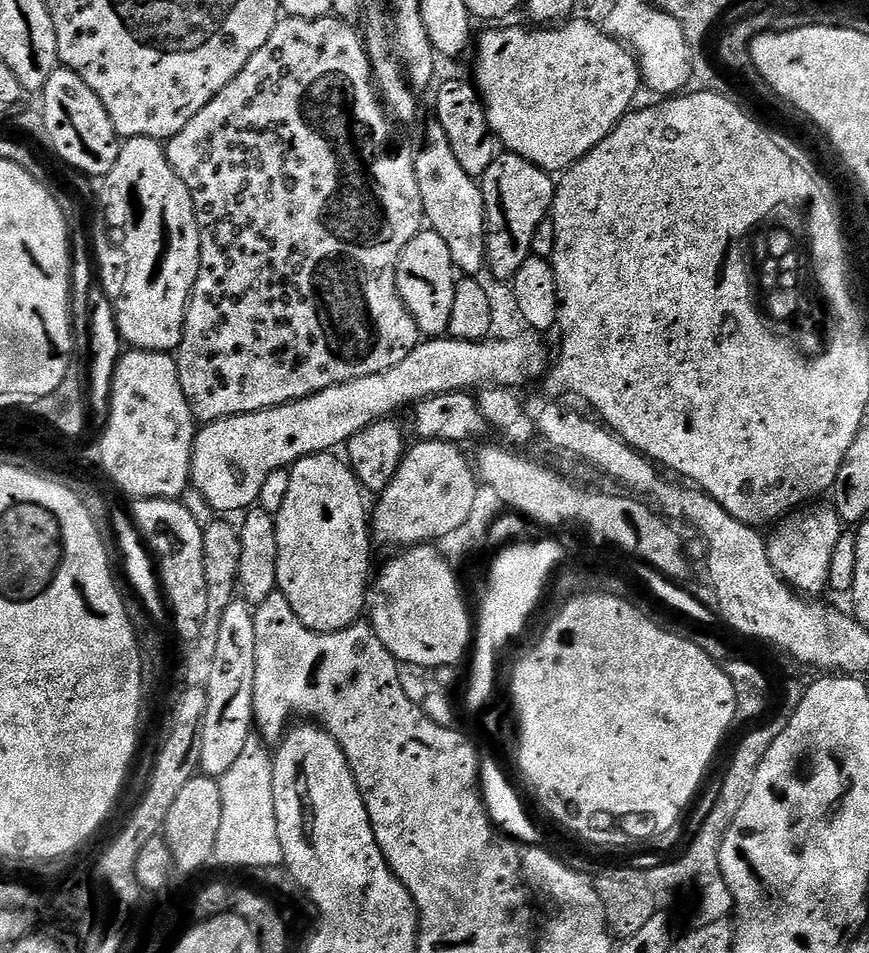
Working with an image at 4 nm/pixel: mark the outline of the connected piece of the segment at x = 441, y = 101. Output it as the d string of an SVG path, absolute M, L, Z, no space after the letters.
M471 79L444 80L438 84L435 85L437 88L434 119L442 126L442 130L446 130L446 138L450 138L450 150L454 150L462 170L466 170L466 174L471 176L483 178L486 170L490 170L490 162L494 162L498 154L498 141L488 125L480 92Z

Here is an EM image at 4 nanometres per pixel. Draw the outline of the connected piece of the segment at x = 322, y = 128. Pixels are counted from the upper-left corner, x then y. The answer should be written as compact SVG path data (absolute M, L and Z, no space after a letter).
M331 15L319 17L317 20L281 19L274 26L270 38L266 38L262 50L254 53L250 62L246 62L246 66L242 66L242 70L232 79L230 86L226 86L226 90L219 92L209 104L202 106L202 110L198 110L198 114L194 114L194 118L190 118L190 122L186 122L186 126L182 126L180 133L167 141L168 161L174 170L174 174L178 174L178 178L182 178L182 182L186 182L186 190L190 190L190 198L194 202L194 210L198 218L198 230L200 231L198 278L194 282L194 290L186 310L182 342L174 355L178 366L178 382L182 382L182 394L186 394L186 402L190 406L192 415L196 417L201 425L213 424L215 420L221 420L227 416L241 416L251 412L261 412L267 408L277 408L283 404L289 404L295 400L318 394L335 384L345 384L351 380L366 378L370 374L382 374L386 370L390 370L390 366L398 366L398 362L402 362L402 358L406 358L406 354L410 354L410 350L414 350L416 345L421 343L420 328L414 322L410 310L404 305L396 289L396 263L398 258L402 254L406 242L410 242L410 238L417 236L426 224L422 194L418 194L418 178L414 174L416 152L404 141L403 134L396 132L397 125L390 119L372 79L372 64L368 61L368 52L364 49L361 33L357 29L355 32L352 27L351 23L333 18Z

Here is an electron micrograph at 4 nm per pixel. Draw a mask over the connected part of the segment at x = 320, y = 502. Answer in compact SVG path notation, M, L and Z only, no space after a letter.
M320 452L316 456L304 456L298 463L292 465L288 476L288 489L284 492L284 497L280 500L280 509L275 509L276 517L276 533L278 534L278 578L276 579L276 587L286 598L286 602L290 602L290 606L294 610L294 614L298 614L298 618L310 630L315 632L340 632L344 628L349 628L351 624L357 623L361 619L360 611L365 611L366 597L370 592L370 576L368 580L368 571L372 568L372 548L374 549L374 536L370 531L370 508L364 505L366 493L360 487L352 469L348 467L343 459L340 460L336 454L332 452Z

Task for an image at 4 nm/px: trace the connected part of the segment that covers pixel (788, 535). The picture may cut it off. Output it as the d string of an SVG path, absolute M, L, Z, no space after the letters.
M818 502L789 513L779 521L767 539L768 553L775 570L795 591L818 596L828 588L830 561L844 524L833 505Z

